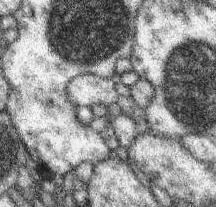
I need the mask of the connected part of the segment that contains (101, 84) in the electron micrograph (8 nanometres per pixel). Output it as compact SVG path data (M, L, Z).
M93 74L75 76L66 86L65 95L76 107L103 103L109 106L118 96L110 78L98 78Z

